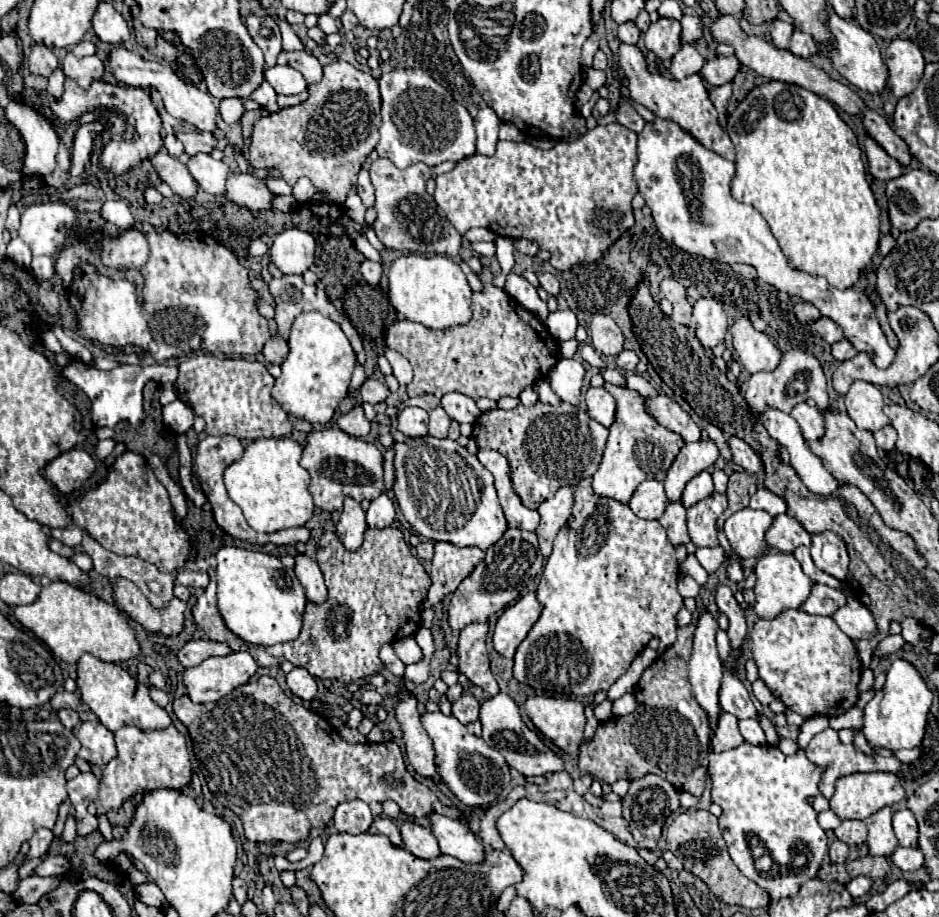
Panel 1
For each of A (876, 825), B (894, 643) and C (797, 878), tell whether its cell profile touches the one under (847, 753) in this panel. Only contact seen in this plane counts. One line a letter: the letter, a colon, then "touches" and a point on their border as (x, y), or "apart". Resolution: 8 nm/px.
A: apart
B: apart
C: touches (819, 765)

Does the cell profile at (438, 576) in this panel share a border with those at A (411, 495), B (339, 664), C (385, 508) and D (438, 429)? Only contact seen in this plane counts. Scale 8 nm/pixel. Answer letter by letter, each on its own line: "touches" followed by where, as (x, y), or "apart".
A: touches (459, 546)
B: touches (427, 590)
C: apart
D: apart

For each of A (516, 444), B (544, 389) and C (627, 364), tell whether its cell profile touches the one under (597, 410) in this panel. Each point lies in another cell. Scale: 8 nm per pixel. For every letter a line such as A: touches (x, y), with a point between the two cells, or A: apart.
A: touches (595, 419)
B: apart
C: apart

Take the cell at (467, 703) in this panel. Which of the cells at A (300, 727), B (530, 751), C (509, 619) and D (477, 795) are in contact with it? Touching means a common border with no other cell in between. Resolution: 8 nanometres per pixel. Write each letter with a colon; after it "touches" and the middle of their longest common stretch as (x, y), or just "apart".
A: apart
B: touches (479, 709)
C: apart
D: touches (458, 719)

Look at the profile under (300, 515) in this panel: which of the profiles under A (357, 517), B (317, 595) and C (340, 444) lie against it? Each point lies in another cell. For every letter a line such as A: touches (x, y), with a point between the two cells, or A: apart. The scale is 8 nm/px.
A: apart
B: apart
C: touches (308, 477)

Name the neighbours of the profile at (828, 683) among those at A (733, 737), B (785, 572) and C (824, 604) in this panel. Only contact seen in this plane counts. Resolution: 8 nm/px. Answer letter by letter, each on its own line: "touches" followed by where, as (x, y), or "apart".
A: apart
B: touches (780, 613)
C: touches (815, 614)

